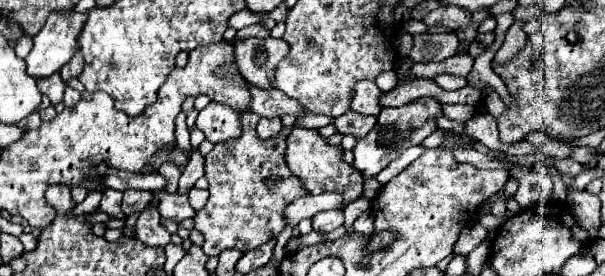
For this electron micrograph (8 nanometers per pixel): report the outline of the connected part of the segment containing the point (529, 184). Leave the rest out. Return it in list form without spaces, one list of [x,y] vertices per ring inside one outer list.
[[[521,167],[515,169],[515,179],[519,181],[519,189],[515,193],[515,201],[521,207],[531,207],[541,201],[549,201],[553,195],[553,183],[545,173],[537,171],[523,171]]]

